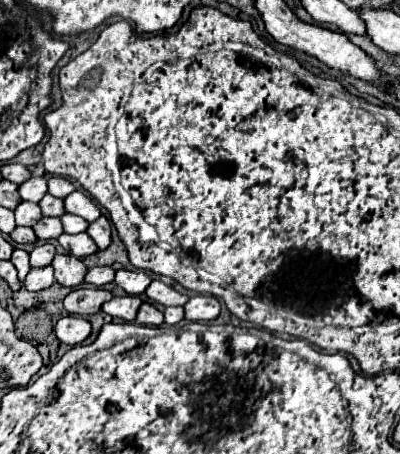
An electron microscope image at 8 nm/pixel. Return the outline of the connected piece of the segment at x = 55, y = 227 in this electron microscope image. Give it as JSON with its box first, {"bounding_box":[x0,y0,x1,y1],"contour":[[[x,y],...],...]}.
{"bounding_box":[32,217,64,241],"contour":[[[42,217],[32,229],[34,229],[36,237],[38,237],[38,239],[44,239],[44,241],[56,239],[60,233],[64,233],[62,223],[60,223],[58,217]]]}

